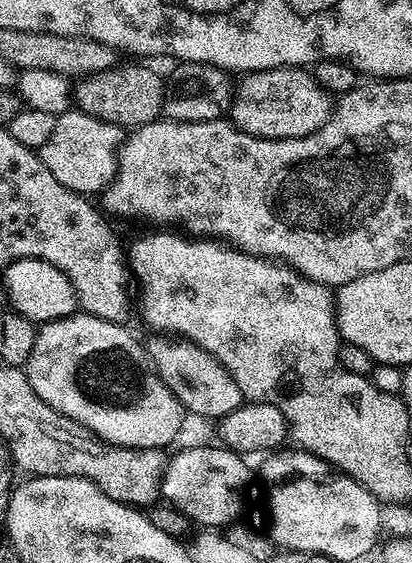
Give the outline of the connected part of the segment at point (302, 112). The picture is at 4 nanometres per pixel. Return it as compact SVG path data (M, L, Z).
M281 66L280 68L272 68L271 70L255 70L247 73L243 78L246 79L244 79L243 82L239 81L237 83L236 91L234 93L234 103L230 106L228 115L229 121L233 122L239 130L248 132L257 138L303 138L304 136L308 136L312 132L319 130L319 128L330 119L332 113L332 95L315 80L313 73L311 73L309 69L300 66Z

